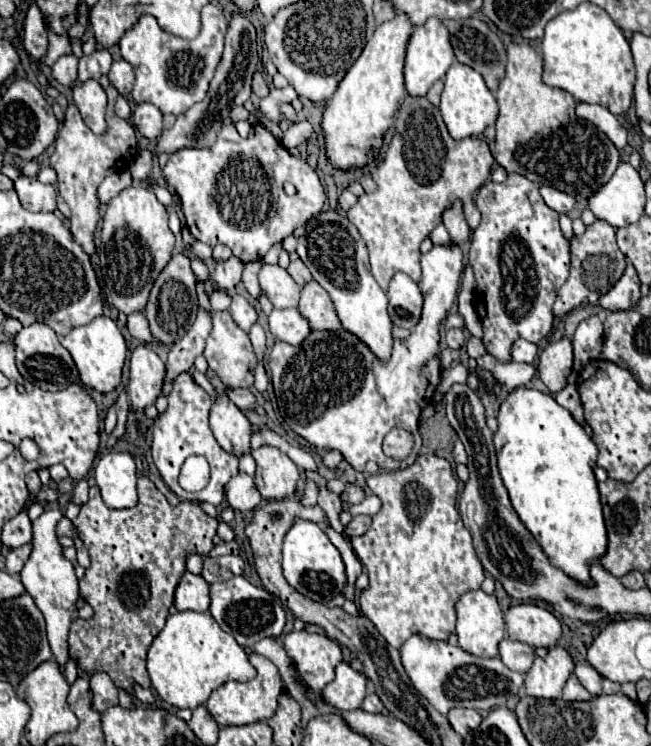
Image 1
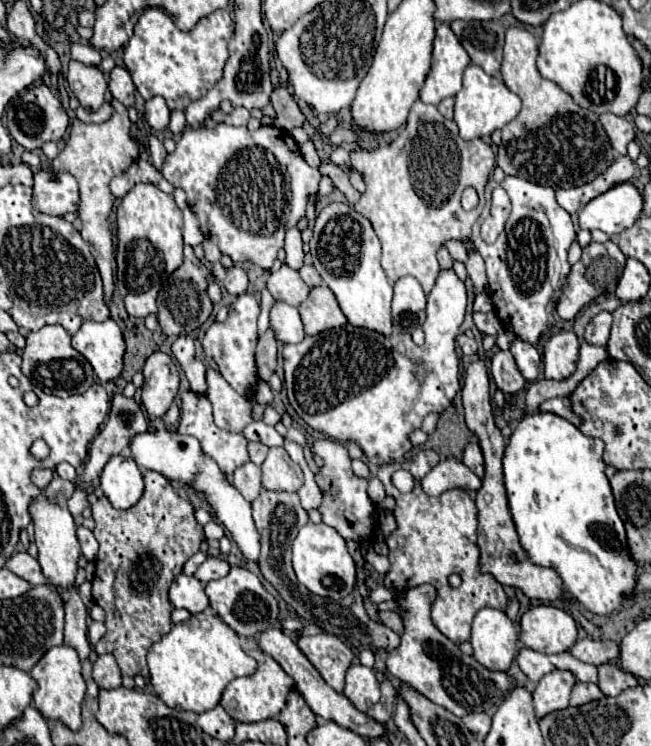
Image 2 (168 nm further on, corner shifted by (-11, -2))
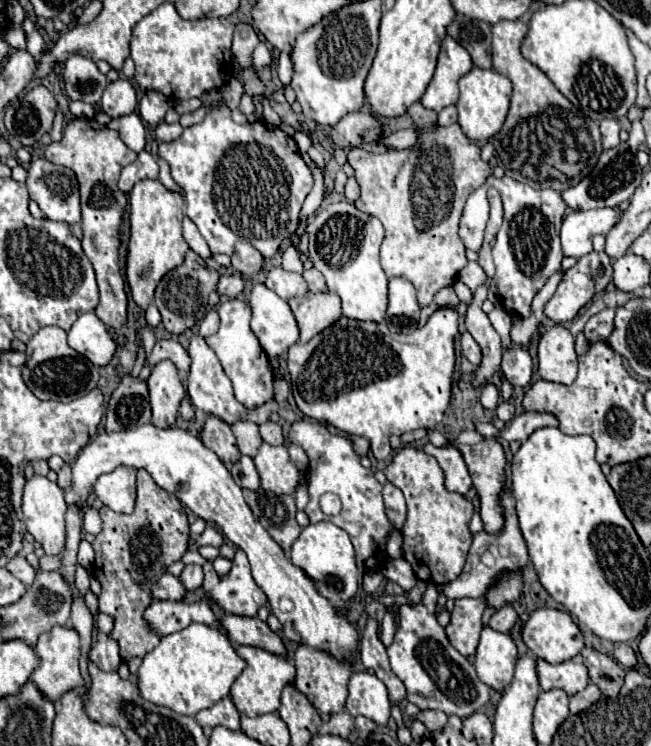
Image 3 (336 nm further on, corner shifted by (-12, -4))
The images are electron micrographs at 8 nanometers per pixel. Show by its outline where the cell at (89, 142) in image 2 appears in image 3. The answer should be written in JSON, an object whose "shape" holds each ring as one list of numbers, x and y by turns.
{"shape":[[74,118,66,124,66,130,62,134,60,142,52,142,44,150,44,158,68,166,74,170,78,182,80,182,80,196,82,196,82,248,84,254,90,258,96,280,100,288,100,304,96,308,96,316,110,328,120,328,126,322,126,290,124,290,124,278,120,274,118,264,118,248,120,248,120,224,122,216,128,204,126,194,118,188,118,176,120,170,136,160,136,152,132,152,116,130,110,130,108,126,94,126,88,120]]}

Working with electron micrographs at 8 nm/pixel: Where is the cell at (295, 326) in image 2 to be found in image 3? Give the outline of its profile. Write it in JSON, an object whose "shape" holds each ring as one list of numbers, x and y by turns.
{"shape":[[254,284,248,304,252,310,250,326,268,356,280,358,298,342,298,324,288,302,266,288,266,284]]}

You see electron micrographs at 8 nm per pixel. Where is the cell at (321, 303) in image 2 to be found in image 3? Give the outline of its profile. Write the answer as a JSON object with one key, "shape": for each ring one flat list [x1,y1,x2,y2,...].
{"shape":[[306,292,300,298,288,300,288,304,300,328,300,344,306,344,312,336,316,336,342,316,340,298,332,292]]}

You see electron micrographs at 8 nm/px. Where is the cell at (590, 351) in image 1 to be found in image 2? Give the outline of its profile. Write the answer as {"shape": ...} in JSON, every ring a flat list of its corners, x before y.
{"shape":[[601,312,587,324,585,342,593,344,593,346,607,346,609,330,611,330,611,314,609,312]]}

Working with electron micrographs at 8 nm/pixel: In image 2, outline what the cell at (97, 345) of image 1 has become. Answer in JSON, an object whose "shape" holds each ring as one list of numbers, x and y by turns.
{"shape":[[111,318,105,322,83,322,73,336,73,348,89,360,101,382,113,382,121,376,125,340,121,328]]}

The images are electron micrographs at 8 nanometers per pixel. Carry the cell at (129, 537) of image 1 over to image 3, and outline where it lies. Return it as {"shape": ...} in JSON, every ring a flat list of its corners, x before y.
{"shape":[[138,470,138,488,136,488,136,508,130,512,130,514,116,514,114,510,110,508,102,508,100,510,100,516,102,516,102,532,96,536,94,540,94,552,96,552,96,560,94,560,94,568,92,568,92,574,100,580,102,584,102,594,98,596,100,600,100,612,104,614,110,614,114,616,116,624,114,624,114,630,110,632,110,636,114,640,118,640,120,644,120,656,124,662,128,662,130,658,134,656,140,656,144,658,158,642,160,638,154,636,148,628,146,628,146,622,142,618,142,612,144,608,150,604,152,600,152,594,150,594,150,588,152,584,158,582,158,578,166,572,166,568,180,560,182,554,188,550,188,518,186,518,186,512,180,504,180,500,162,490,146,470]]}

